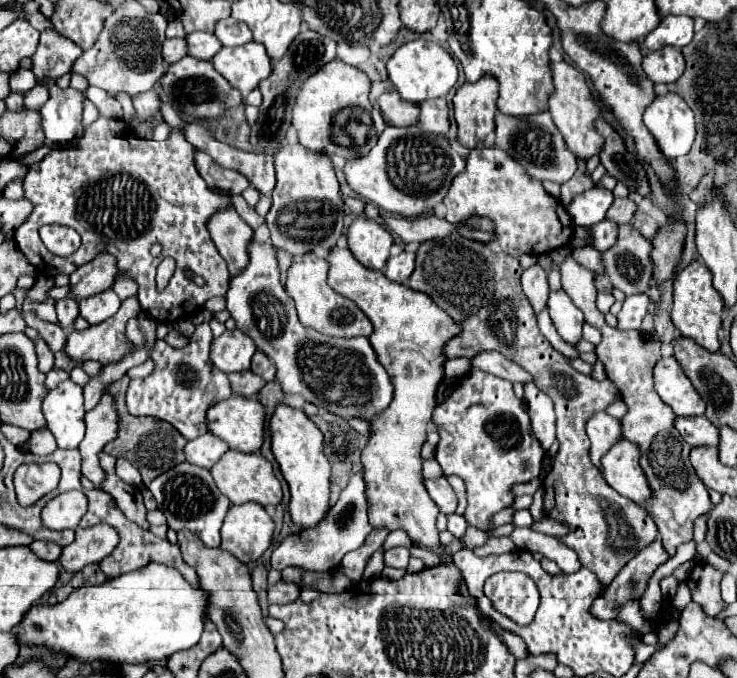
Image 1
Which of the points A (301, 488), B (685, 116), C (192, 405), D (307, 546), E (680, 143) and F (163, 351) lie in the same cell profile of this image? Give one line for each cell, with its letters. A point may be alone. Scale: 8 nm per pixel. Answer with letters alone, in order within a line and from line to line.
A
B E
C F
D

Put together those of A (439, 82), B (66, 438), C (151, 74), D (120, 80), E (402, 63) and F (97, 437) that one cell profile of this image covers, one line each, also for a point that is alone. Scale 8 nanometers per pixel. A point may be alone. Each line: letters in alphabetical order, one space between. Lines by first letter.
A E
B
C D
F

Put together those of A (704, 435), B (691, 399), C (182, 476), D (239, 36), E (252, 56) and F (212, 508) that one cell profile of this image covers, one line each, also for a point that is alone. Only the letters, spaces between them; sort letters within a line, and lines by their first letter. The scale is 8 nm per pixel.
A
B
C F
D
E

